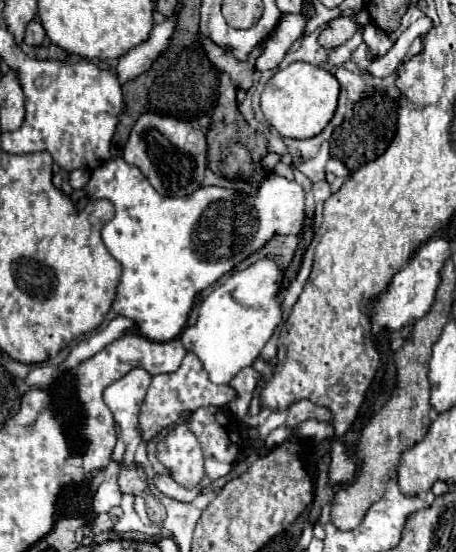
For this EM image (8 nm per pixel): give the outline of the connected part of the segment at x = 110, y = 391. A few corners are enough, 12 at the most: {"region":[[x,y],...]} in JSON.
{"region":[[134,367],[104,391],[124,467],[142,443],[138,411],[152,377]]}

